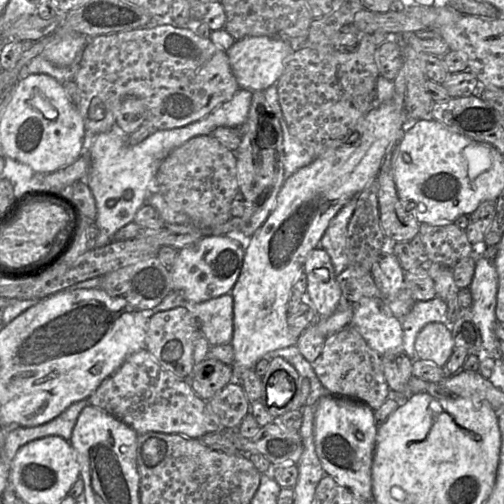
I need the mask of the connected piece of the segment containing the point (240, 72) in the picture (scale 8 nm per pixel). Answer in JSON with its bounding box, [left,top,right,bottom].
[225,36,299,92]

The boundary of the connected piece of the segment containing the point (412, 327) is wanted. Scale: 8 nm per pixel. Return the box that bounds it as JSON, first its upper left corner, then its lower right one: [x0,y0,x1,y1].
[401,297,447,359]

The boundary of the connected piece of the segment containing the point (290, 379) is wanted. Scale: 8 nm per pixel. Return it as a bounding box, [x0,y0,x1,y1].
[262,358,300,408]

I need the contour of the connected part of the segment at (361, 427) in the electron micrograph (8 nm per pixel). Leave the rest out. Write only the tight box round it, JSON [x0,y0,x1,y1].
[314,394,378,500]

